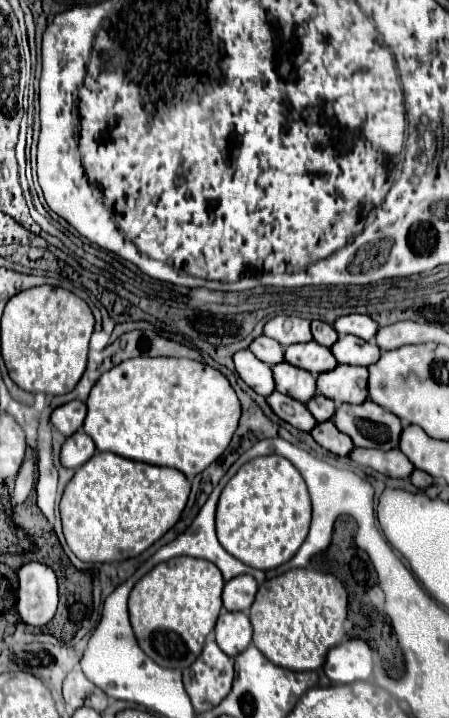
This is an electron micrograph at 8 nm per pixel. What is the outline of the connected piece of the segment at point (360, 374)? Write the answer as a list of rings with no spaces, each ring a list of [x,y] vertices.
[[[336,366],[336,370],[324,372],[318,376],[318,392],[334,402],[362,404],[368,398],[368,368],[364,366]]]

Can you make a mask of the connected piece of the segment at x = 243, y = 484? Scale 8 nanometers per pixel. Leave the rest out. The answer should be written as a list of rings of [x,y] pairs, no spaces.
[[[270,454],[246,462],[220,494],[216,532],[222,548],[240,562],[272,570],[288,562],[310,528],[310,496],[300,472],[282,456]]]

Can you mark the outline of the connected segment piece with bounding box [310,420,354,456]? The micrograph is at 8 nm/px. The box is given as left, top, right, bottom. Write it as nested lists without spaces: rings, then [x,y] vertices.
[[[330,420],[318,424],[310,434],[312,434],[312,438],[314,438],[322,448],[326,448],[328,452],[332,452],[332,454],[336,454],[336,456],[348,456],[350,450],[354,448],[352,438],[346,436],[346,434],[342,434],[342,432],[334,426],[334,422],[330,422]]]

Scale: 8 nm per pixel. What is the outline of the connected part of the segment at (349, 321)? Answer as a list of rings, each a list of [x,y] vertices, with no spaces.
[[[350,314],[350,316],[342,316],[334,322],[334,328],[338,334],[354,334],[362,340],[372,340],[378,332],[378,324],[364,314]]]

